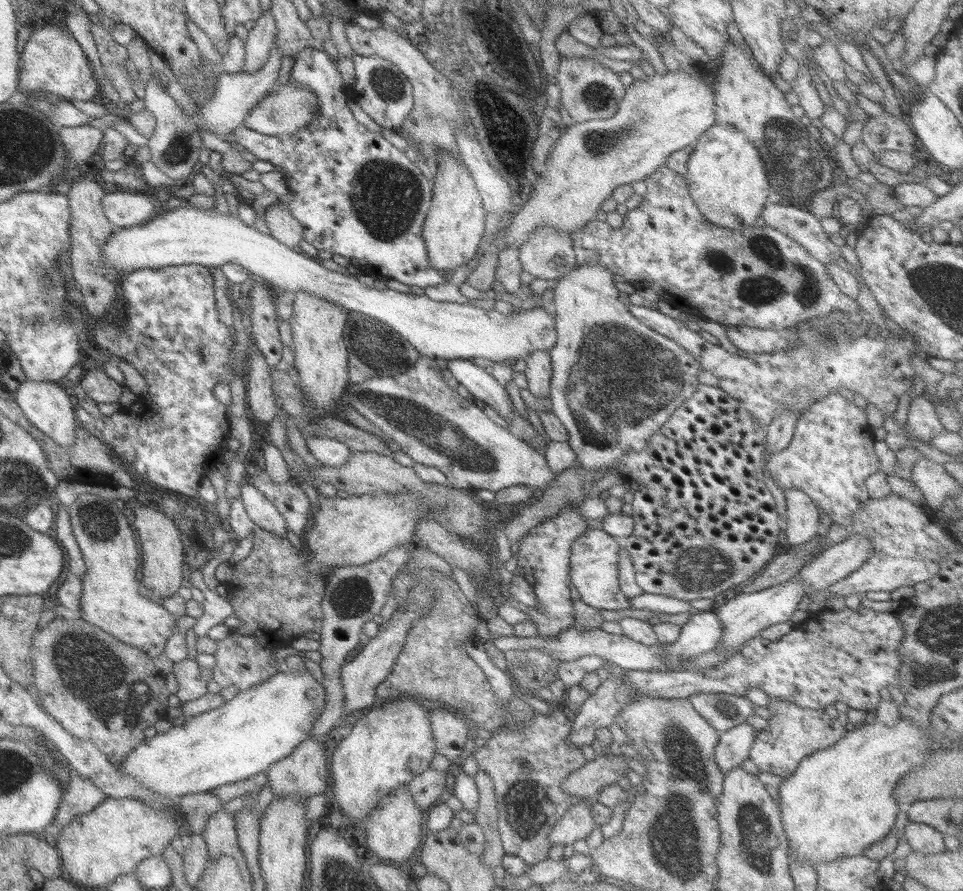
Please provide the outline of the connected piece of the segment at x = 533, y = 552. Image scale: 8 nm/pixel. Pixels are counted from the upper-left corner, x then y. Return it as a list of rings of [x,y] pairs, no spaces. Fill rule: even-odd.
[[[578,504],[566,506],[561,512],[529,529],[513,548],[513,561],[517,564],[516,572],[531,586],[538,600],[536,610],[526,610],[516,601],[508,599],[496,607],[501,620],[510,625],[521,622],[524,618],[533,621],[539,637],[552,637],[573,625],[573,609],[569,595],[568,566],[571,543],[586,528],[587,522],[578,513]]]

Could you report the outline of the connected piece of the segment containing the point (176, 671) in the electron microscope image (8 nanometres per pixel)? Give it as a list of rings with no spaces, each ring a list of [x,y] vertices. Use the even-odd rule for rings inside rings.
[[[193,656],[185,657],[172,664],[173,676],[178,688],[175,696],[180,702],[189,702],[203,696],[206,693],[206,681],[201,677],[201,672],[193,662]]]

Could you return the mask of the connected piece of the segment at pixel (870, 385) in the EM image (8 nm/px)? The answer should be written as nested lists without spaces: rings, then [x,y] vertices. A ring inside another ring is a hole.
[[[627,305],[627,312],[653,330],[656,334],[675,342],[679,349],[691,355],[699,363],[701,371],[709,372],[717,378],[718,387],[729,398],[734,398],[759,424],[766,428],[775,415],[781,411],[799,411],[802,413],[814,402],[835,394],[840,386],[851,394],[861,396],[866,404],[875,406],[883,418],[892,416],[896,411],[899,398],[912,388],[916,373],[909,366],[909,357],[915,355],[917,342],[907,334],[899,332],[895,336],[889,329],[885,336],[875,334],[873,338],[861,336],[853,338],[845,334],[845,329],[835,324],[827,315],[797,322],[791,329],[797,333],[797,346],[787,352],[773,354],[755,354],[753,358],[742,358],[725,352],[719,345],[713,346],[691,332],[681,321],[660,314],[657,310],[643,306]]]

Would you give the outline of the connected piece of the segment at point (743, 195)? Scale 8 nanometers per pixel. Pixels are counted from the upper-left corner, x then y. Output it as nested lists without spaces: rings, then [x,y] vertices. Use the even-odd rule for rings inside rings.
[[[722,124],[710,126],[696,138],[692,145],[692,151],[682,175],[688,186],[688,195],[692,198],[699,214],[713,226],[725,230],[753,227],[755,220],[761,214],[763,205],[768,200],[768,194],[772,192],[759,151],[738,130]]]

